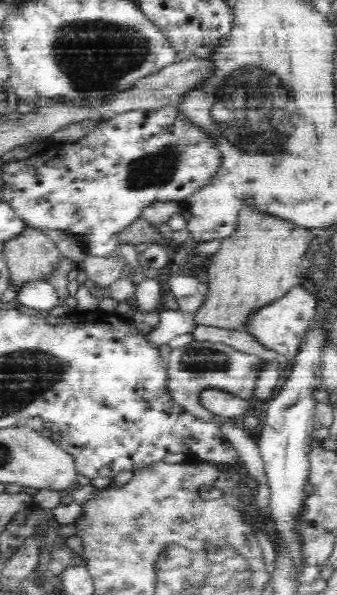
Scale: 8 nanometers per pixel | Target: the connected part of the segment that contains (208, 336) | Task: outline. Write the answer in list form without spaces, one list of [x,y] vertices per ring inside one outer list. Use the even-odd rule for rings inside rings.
[[[198,325],[192,332],[193,340],[200,342],[209,340],[210,342],[221,342],[231,346],[233,350],[250,354],[260,359],[273,361],[278,357],[274,351],[264,348],[251,334],[240,329],[224,329],[206,325]]]

